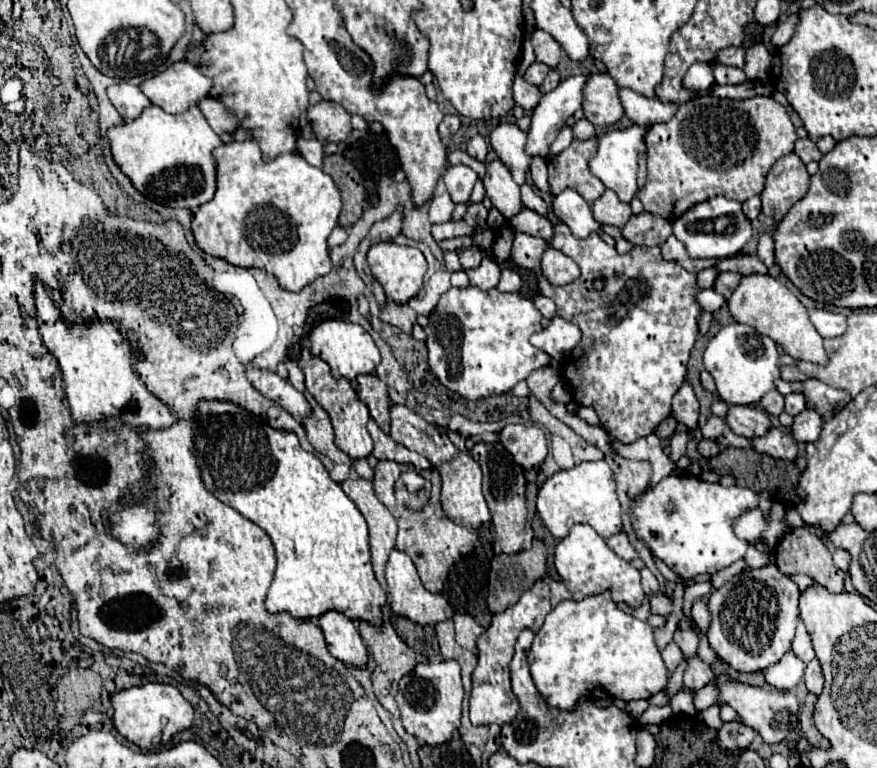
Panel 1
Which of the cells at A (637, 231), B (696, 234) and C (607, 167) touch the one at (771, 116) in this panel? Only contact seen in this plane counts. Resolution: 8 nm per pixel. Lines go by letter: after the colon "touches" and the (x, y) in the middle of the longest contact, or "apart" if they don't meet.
A: touches (658, 215)
B: touches (707, 199)
C: touches (645, 142)

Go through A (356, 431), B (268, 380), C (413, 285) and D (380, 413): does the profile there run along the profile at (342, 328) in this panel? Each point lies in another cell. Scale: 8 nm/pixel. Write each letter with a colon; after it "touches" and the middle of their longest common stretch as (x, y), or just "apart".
A: touches (327, 364)
B: apart
C: apart
D: touches (362, 374)

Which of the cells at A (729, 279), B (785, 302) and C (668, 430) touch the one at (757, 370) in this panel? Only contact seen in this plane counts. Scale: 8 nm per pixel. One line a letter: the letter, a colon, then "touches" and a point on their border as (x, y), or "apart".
A: apart
B: touches (756, 330)
C: apart

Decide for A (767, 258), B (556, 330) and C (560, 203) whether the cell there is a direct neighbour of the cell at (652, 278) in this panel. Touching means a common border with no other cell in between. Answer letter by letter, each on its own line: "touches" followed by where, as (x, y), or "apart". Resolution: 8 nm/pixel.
A: apart
B: touches (579, 330)
C: touches (573, 233)

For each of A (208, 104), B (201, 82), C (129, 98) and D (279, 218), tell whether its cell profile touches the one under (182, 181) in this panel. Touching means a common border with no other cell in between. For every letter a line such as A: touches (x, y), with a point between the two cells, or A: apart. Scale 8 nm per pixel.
A: touches (207, 121)
B: touches (173, 113)
C: touches (138, 116)
D: touches (216, 178)

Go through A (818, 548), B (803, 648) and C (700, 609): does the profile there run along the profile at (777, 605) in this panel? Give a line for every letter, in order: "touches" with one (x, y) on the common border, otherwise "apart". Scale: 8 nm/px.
A: touches (780, 570)
B: touches (794, 634)
C: touches (710, 615)

